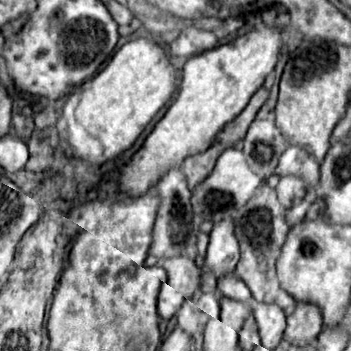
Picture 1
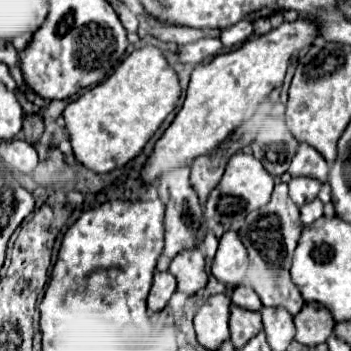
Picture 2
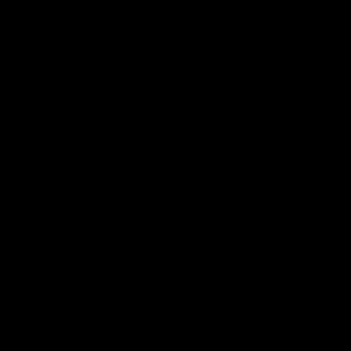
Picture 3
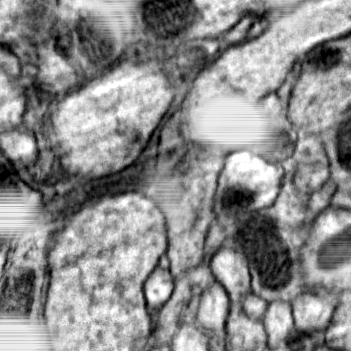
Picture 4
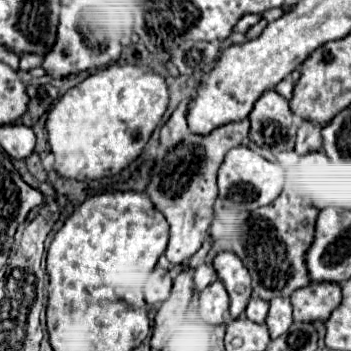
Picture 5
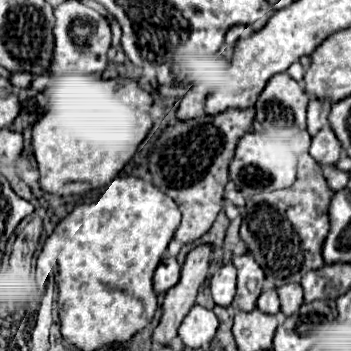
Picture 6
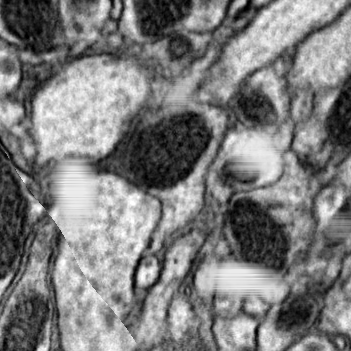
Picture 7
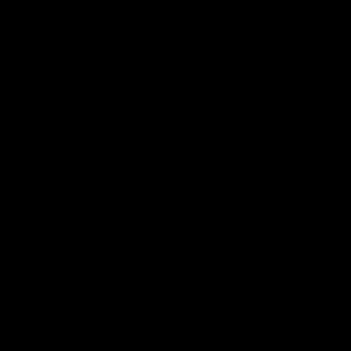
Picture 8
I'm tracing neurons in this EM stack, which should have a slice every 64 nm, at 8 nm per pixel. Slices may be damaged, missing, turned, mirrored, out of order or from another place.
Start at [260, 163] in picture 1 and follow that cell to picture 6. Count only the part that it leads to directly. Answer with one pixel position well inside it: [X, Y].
[281, 109]

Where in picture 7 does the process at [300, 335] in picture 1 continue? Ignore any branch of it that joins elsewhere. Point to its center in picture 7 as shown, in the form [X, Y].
[313, 275]

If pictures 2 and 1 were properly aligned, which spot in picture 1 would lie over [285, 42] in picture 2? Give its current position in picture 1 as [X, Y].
[276, 36]

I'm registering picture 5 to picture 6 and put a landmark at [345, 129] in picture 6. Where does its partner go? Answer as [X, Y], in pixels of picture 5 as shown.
[335, 141]

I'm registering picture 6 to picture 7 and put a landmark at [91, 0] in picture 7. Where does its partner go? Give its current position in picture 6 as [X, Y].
[89, 26]

